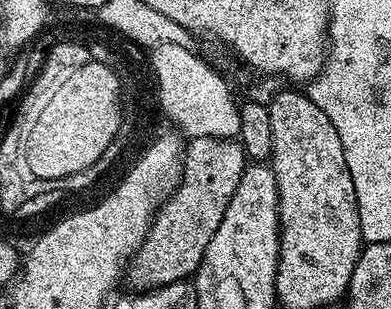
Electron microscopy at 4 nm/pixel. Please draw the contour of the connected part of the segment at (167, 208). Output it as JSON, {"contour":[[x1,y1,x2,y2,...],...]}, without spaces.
{"contour":[[197,137,187,139,185,143,185,162,181,167,179,186,167,196,165,202,155,213,151,228,141,246,125,268,126,282,131,282,136,292,154,291,170,283,181,283,190,280,205,257,205,249,217,233,217,225,221,225,221,217,225,217,225,209,229,209,229,201,233,201,233,193,237,193,237,185,241,181,241,173,249,166,247,154,243,152,242,143,235,139,218,139,217,137]]}

